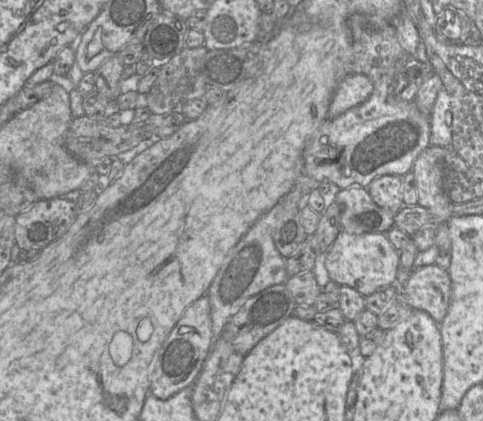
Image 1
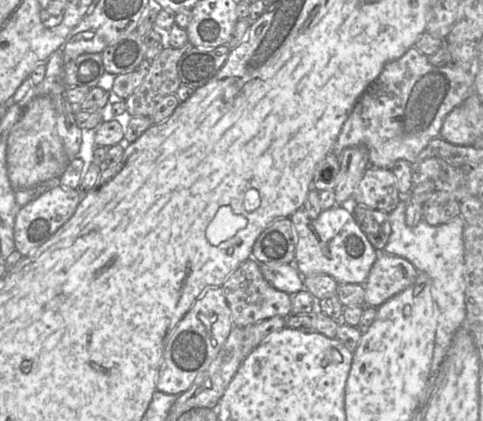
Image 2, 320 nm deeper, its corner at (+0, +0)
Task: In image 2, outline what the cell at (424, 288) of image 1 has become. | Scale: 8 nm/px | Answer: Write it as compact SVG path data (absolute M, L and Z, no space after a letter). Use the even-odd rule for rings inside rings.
M378 251L366 282L365 304L378 308L413 284L419 271L407 259Z

